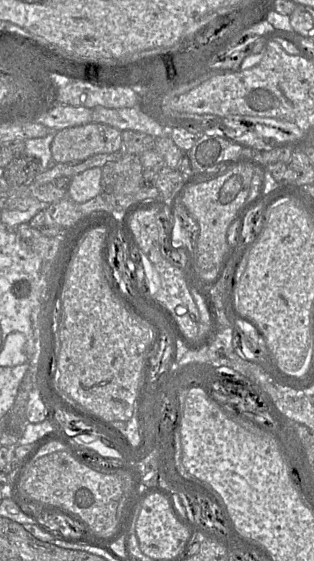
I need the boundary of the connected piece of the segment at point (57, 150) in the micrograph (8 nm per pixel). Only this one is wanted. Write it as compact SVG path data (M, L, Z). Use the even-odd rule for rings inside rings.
M96 122L57 131L51 143L55 163L84 161L96 154L119 150L123 150L122 131Z

